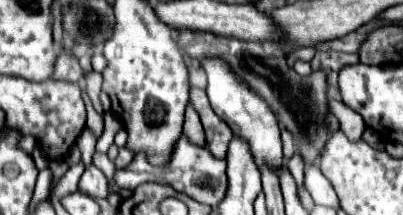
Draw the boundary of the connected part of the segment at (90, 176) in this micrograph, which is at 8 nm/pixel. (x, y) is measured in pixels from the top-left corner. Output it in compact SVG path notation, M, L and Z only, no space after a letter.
M94 165L86 167L86 171L84 171L82 179L80 179L80 191L88 193L88 195L94 195L94 197L106 197L108 195L108 179L106 179L106 175Z

